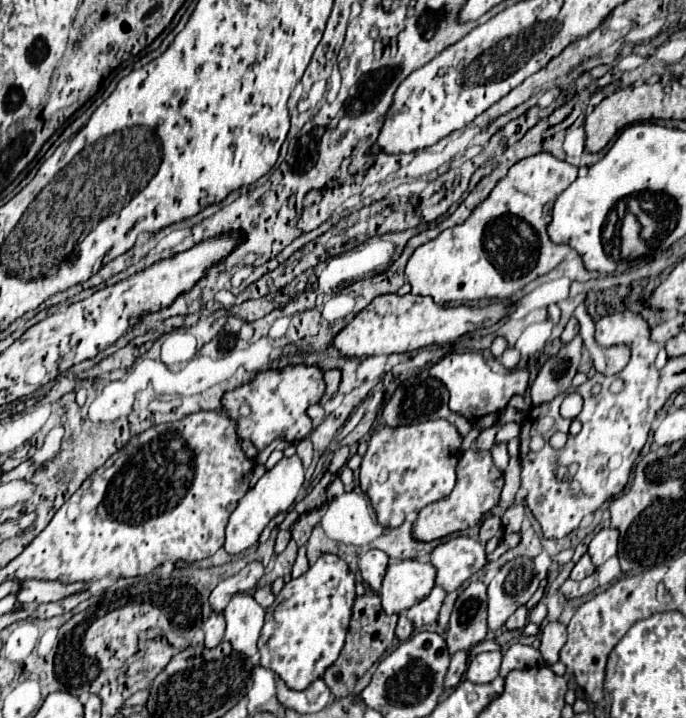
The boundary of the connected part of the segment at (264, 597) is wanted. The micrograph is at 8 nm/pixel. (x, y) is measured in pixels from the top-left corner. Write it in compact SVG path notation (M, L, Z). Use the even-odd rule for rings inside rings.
M262 587L262 589L256 589L254 591L254 599L266 609L266 607L270 607L272 603L274 603L274 595L272 595L272 591L270 591L270 587Z

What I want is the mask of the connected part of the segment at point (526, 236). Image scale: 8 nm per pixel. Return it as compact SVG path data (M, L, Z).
M538 153L518 161L508 175L494 187L490 197L474 209L466 223L442 231L434 241L418 247L406 265L406 279L414 295L432 297L434 303L444 305L452 301L478 301L478 299L504 299L514 295L536 277L552 271L570 253L568 245L552 243L548 237L548 223L552 219L554 201L578 177L578 167L556 159L550 153Z

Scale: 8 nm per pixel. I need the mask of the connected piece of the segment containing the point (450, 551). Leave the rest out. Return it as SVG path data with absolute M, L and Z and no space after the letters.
M452 537L438 545L430 555L436 567L436 585L446 593L456 591L464 581L478 573L486 563L486 549L476 537Z

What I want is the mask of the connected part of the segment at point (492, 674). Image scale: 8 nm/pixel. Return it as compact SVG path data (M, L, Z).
M500 651L480 653L470 661L468 671L466 671L466 679L472 683L490 683L498 677L500 663L502 663Z

